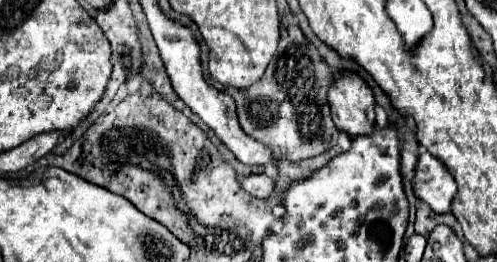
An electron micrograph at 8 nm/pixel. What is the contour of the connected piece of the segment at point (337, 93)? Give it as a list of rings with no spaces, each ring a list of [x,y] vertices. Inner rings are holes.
[[[340,72],[330,86],[328,102],[330,102],[332,120],[334,120],[336,130],[346,132],[350,138],[372,134],[372,128],[374,128],[374,96],[372,96],[372,90],[366,86],[366,82],[358,74]]]

